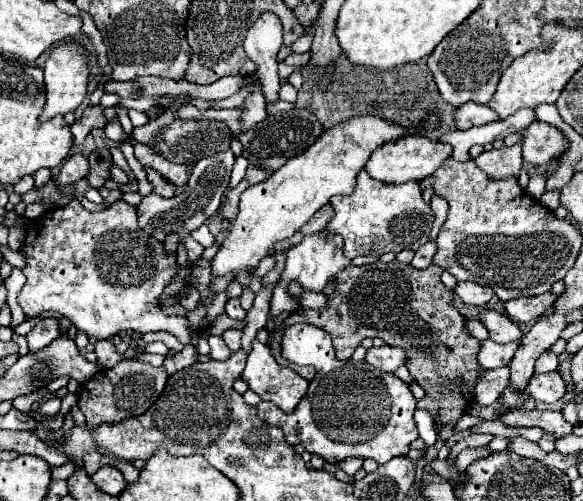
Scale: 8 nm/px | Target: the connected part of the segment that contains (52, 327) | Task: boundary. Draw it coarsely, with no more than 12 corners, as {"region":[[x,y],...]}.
{"region":[[57,318],[41,320],[25,338],[29,352],[49,346],[61,334]]}

